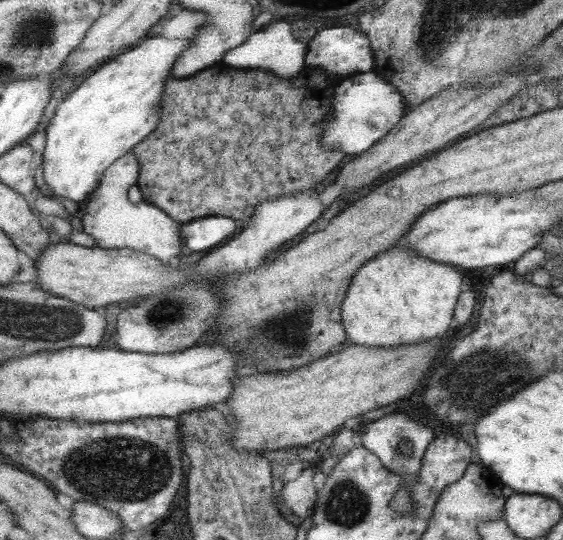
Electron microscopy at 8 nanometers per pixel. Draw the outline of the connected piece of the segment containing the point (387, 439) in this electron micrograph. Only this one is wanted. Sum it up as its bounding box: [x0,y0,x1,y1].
[359,413,437,485]

